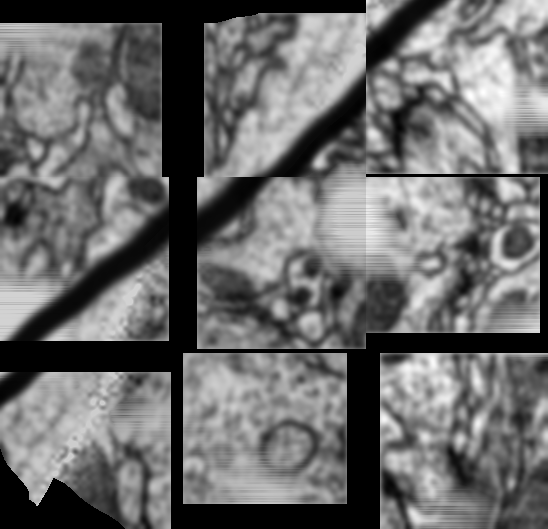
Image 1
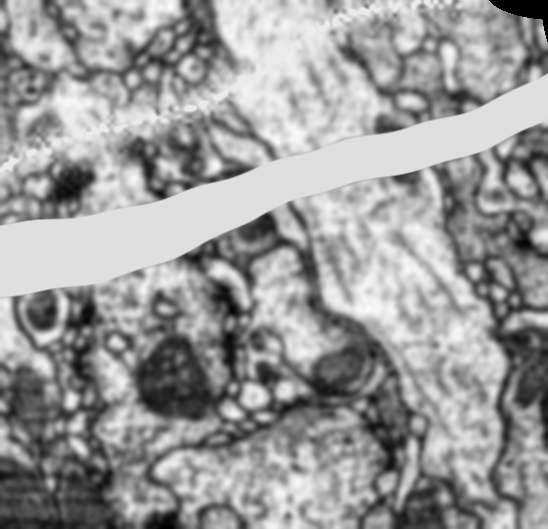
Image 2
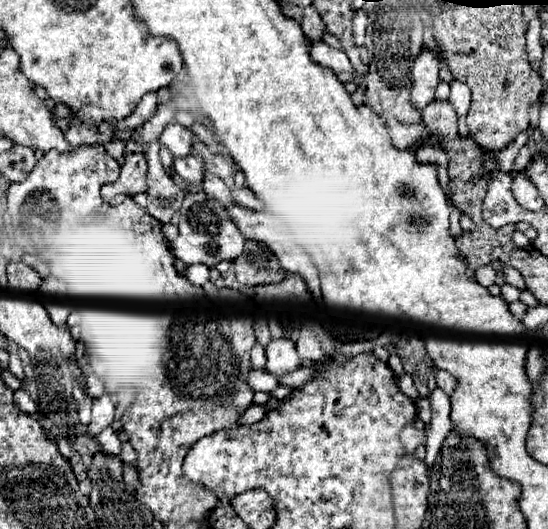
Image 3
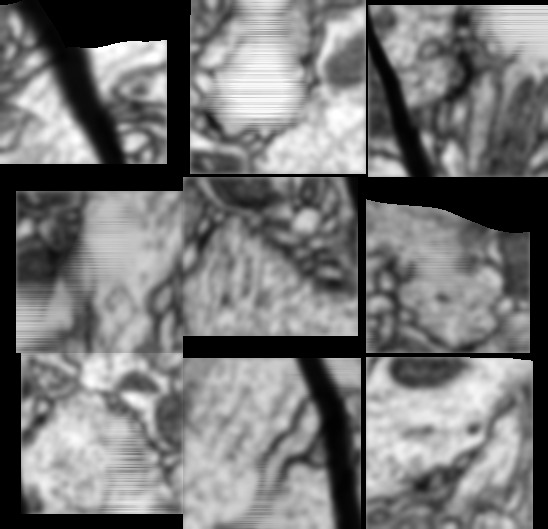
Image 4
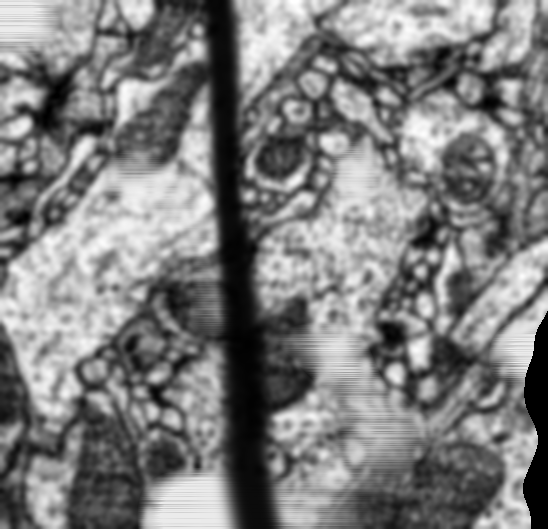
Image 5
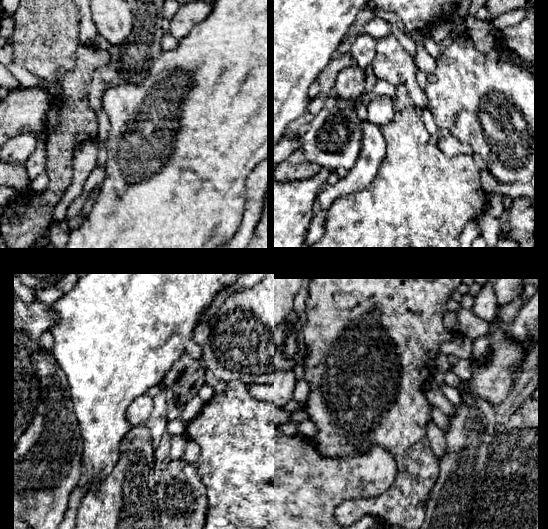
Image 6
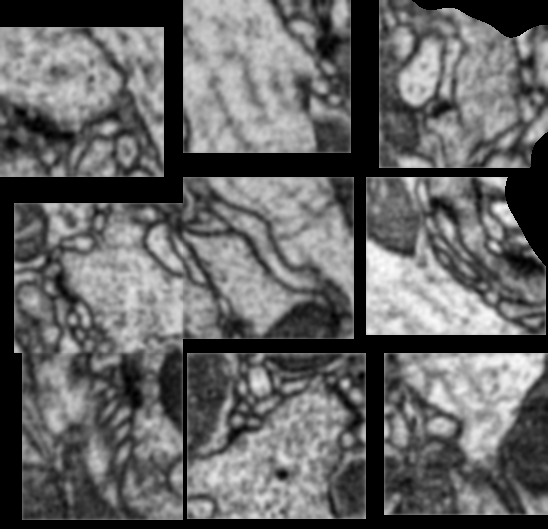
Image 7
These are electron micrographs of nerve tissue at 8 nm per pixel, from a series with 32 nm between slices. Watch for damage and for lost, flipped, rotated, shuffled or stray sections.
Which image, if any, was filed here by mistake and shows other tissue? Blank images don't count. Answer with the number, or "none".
none

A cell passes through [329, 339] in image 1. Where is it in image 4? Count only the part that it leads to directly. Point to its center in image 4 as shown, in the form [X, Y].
[319, 243]

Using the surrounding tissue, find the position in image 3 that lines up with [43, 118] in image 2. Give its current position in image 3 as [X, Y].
[37, 198]

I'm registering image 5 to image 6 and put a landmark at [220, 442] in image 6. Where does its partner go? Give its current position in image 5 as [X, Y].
[208, 407]

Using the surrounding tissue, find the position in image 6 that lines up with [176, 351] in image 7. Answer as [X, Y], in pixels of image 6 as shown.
[374, 309]

